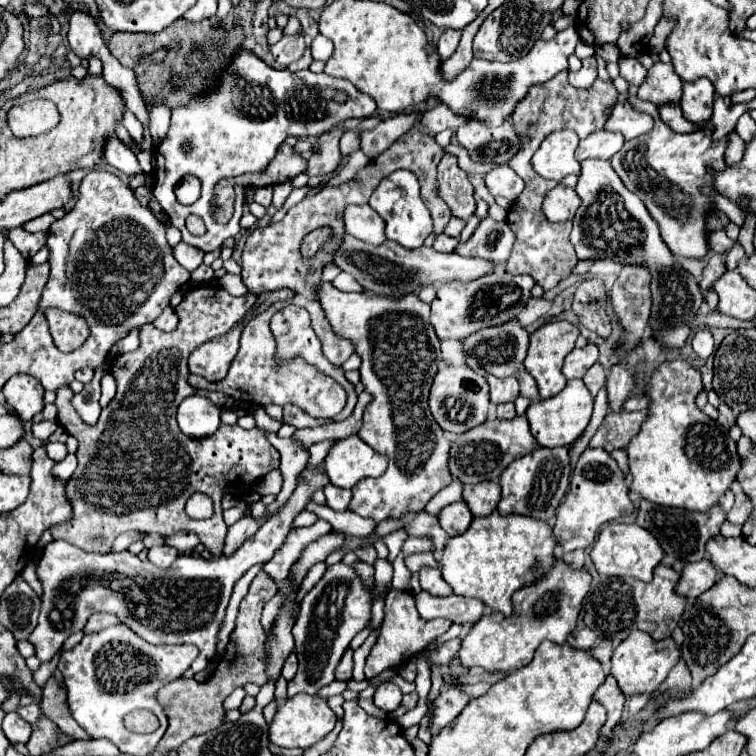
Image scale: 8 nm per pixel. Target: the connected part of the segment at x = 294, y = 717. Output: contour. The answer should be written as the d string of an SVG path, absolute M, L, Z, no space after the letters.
M296 695L278 707L278 713L270 723L270 743L278 747L310 749L314 743L324 739L334 729L334 725L336 725L336 715L332 713L332 709L324 699L314 695Z

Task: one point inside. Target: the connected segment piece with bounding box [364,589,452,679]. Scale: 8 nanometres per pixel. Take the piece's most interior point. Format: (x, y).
(404, 634)

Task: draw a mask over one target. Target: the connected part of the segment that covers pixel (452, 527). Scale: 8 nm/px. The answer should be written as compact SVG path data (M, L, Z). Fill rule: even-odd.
M456 501L440 511L438 521L442 529L448 533L448 537L454 537L454 535L464 533L470 527L472 513L468 513L468 507L464 505L464 501Z

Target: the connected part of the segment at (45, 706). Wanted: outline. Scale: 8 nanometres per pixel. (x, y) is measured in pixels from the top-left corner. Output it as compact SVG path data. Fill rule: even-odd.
M50 679L42 693L42 712L53 720L61 731L74 740L90 740L91 737L77 724L67 704L66 690L58 689Z

